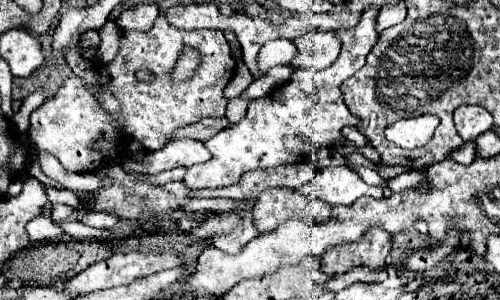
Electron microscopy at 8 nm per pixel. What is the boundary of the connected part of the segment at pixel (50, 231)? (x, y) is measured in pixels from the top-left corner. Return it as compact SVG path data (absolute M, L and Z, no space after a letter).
M49 204L43 206L43 212L31 220L27 224L27 234L29 234L29 240L31 242L39 242L39 240L49 240L49 238L55 238L59 234L63 234L63 230L51 222L51 210L49 210Z

